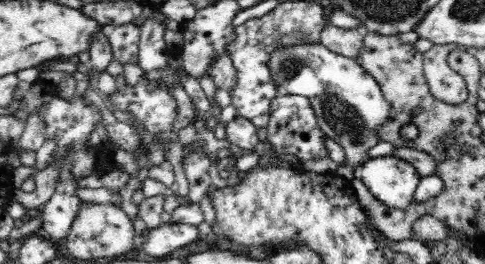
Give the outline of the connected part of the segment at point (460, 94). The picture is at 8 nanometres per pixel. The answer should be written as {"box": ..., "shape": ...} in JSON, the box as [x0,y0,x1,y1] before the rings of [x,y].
{"box":[423,43,468,104],"shape":[[[457,43],[433,45],[423,52],[424,76],[427,80],[430,93],[445,103],[460,104],[468,97],[468,88],[464,78],[451,69],[448,55],[460,48]]]}

